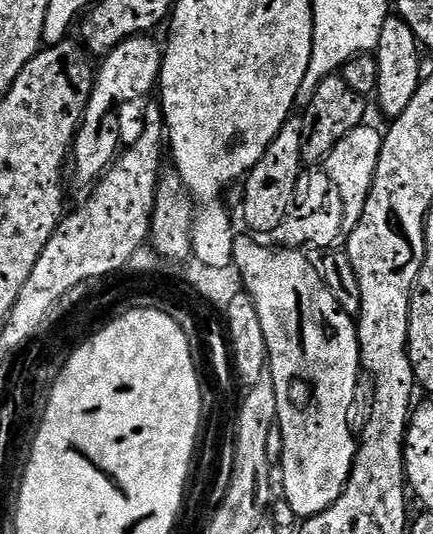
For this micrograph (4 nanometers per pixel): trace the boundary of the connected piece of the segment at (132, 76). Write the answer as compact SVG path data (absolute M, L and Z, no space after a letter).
M150 34L134 35L132 39L121 41L121 45L117 45L117 49L113 49L102 60L103 63L98 64L97 74L93 79L91 96L89 97L89 105L83 114L83 123L79 127L79 132L75 135L75 145L73 148L73 160L75 159L75 183L79 187L90 188L99 182L103 177L104 171L115 162L120 150L119 135L115 130L119 127L119 107L123 107L126 103L131 103L138 97L139 91L156 90L159 81L159 70L163 64L163 47Z

